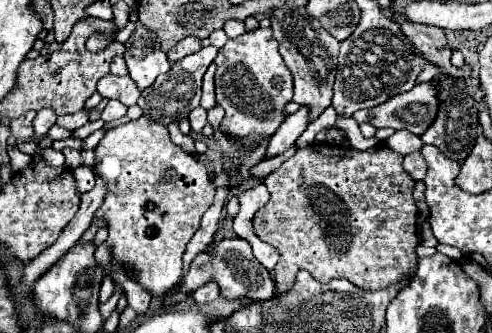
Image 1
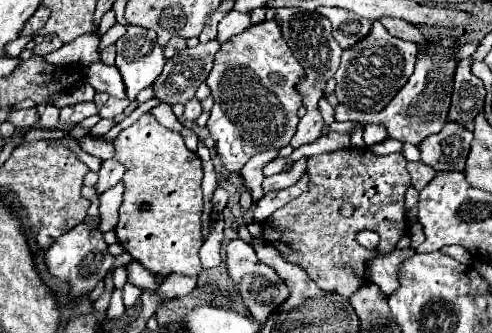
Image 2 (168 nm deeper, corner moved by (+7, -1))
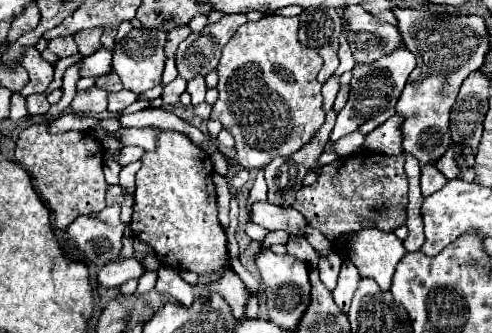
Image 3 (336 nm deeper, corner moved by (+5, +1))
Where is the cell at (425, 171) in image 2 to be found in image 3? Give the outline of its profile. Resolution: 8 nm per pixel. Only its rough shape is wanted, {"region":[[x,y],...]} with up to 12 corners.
{"region":[[434,165],[422,167],[422,195],[440,191],[448,179]]}

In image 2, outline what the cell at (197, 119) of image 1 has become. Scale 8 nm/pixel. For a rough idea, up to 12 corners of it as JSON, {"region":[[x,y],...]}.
{"region":[[192,99],[184,105],[184,117],[196,121],[202,115],[200,101]]}

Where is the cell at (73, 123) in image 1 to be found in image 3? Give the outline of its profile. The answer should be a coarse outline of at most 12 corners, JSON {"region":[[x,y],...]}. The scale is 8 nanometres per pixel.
{"region":[[94,85],[74,97],[70,109],[100,115],[108,107],[108,91]]}

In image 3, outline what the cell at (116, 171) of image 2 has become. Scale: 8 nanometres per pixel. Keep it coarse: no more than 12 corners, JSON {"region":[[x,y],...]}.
{"region":[[124,147],[120,165],[138,161],[144,155],[142,147]]}

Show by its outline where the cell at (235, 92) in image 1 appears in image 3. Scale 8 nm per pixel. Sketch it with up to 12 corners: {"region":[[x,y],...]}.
{"region":[[300,19],[248,21],[224,45],[212,119],[260,169],[324,125]]}

